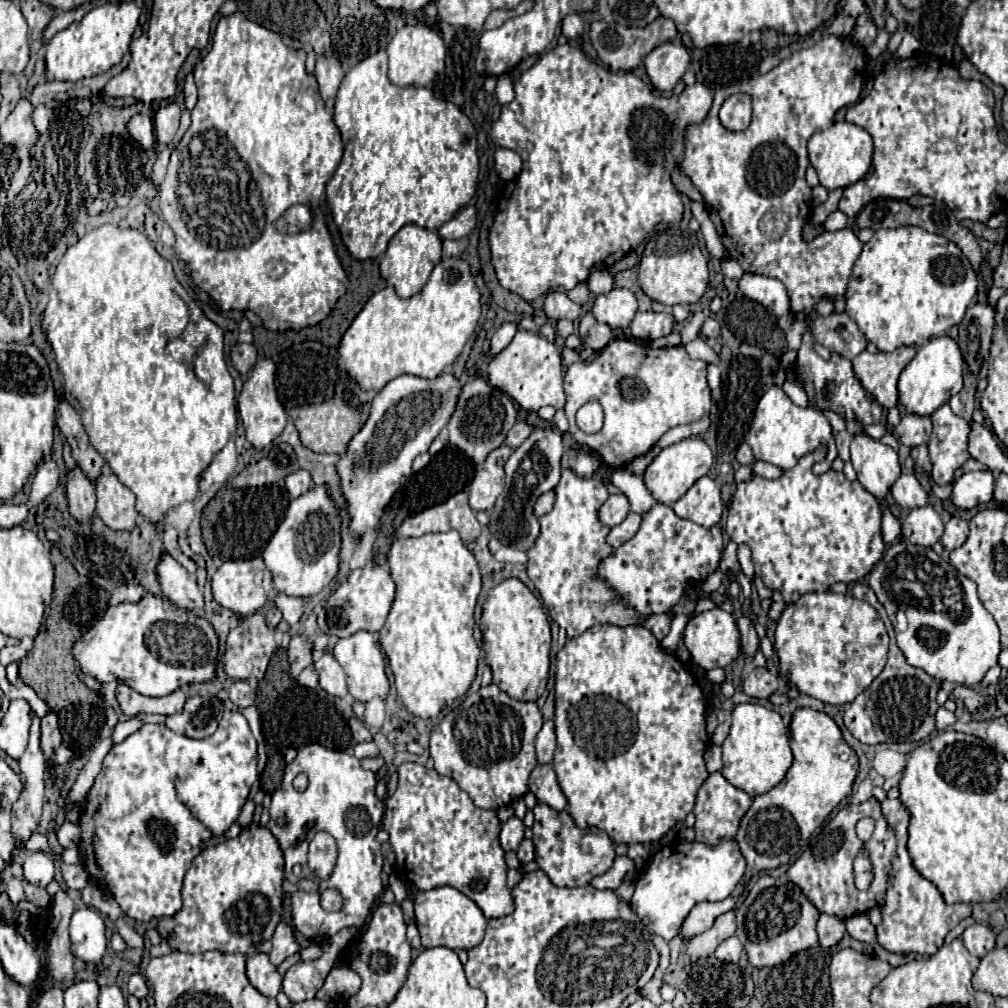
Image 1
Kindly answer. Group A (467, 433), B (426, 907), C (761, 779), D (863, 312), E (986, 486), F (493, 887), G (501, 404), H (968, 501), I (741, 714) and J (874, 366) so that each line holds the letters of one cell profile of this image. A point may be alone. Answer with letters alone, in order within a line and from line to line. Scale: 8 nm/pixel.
A G
B
C I
D
E H
F
J

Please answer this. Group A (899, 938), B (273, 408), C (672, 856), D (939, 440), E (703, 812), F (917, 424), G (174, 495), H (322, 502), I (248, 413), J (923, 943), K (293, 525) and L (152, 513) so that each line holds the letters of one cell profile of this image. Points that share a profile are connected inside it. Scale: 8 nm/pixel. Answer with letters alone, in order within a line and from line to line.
A J
B I
C
D
E
F
G L
H K

